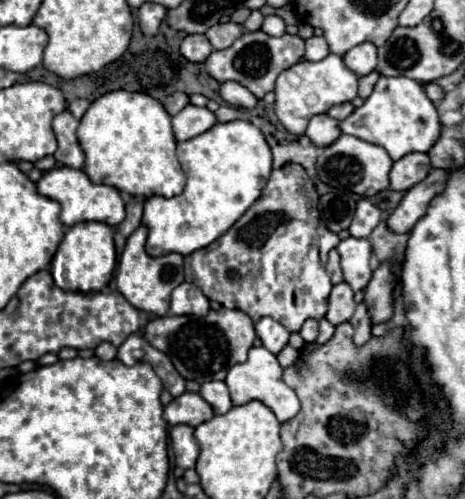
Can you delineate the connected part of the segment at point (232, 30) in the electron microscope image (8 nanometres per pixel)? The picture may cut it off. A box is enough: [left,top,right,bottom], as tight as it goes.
[207,23,243,49]

